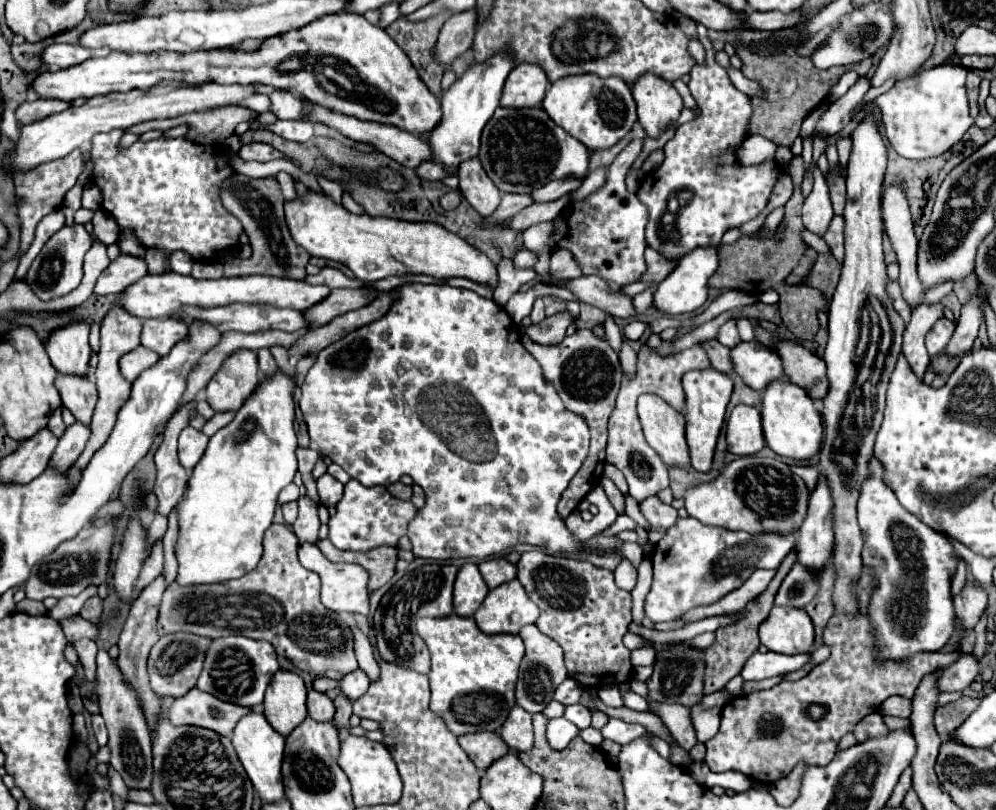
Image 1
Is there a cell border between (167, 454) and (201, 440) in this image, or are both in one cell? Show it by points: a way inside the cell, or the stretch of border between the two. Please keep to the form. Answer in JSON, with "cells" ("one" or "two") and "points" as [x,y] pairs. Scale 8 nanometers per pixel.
{"cells":"two","points":[[189,425],[185,426],[180,431],[178,437],[179,460],[180,463],[187,470],[189,470]]}

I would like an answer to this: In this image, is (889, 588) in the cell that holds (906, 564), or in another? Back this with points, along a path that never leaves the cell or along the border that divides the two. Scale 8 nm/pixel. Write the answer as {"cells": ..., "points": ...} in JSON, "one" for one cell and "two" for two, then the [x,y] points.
{"cells":"one","points":[[902,579]]}

